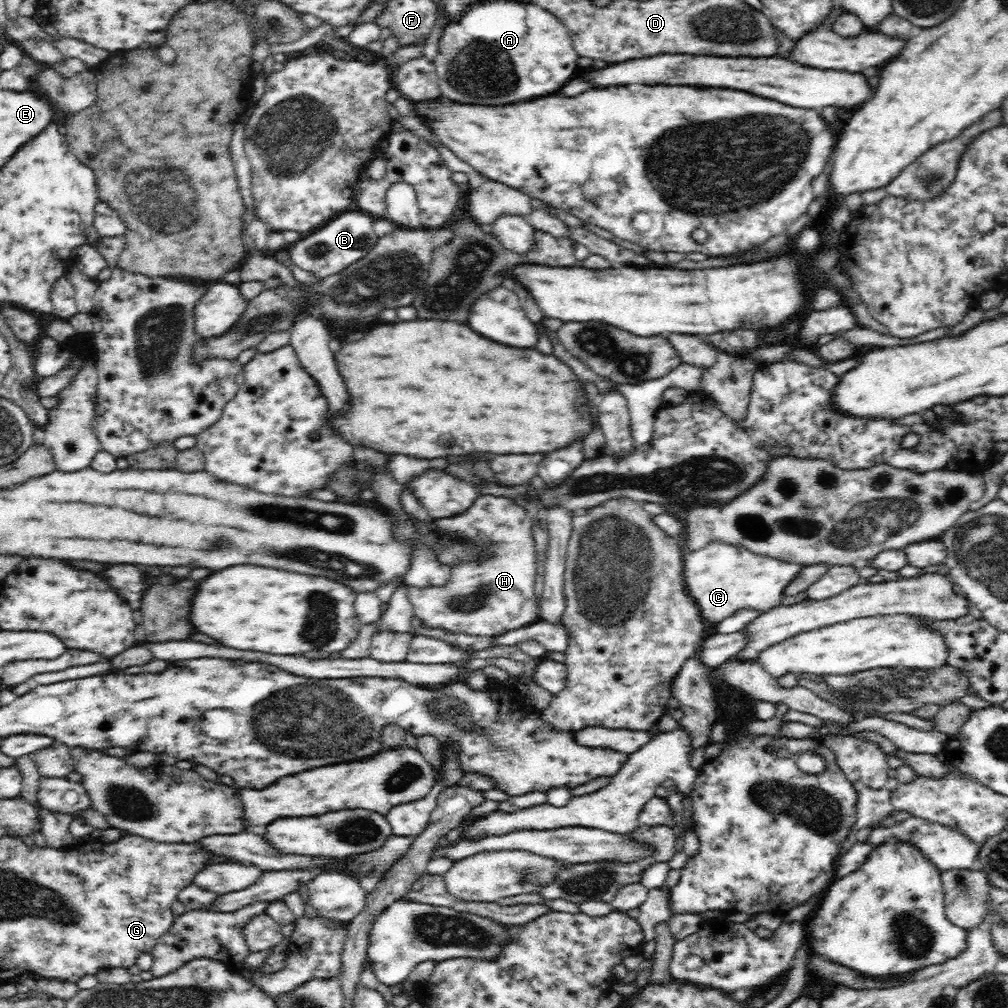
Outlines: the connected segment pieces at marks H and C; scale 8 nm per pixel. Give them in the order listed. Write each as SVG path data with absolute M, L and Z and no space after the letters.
M480 496L470 510L456 518L438 520L440 528L490 544L492 558L484 564L450 566L452 576L446 587L408 587L408 595L420 625L446 633L474 637L498 637L528 627L541 619L536 597L536 548L530 518L522 506L502 496Z
M710 542L708 546L696 552L684 554L682 576L688 596L694 599L704 624L710 628L742 610L766 613L781 606L784 588L796 578L800 569L802 566L793 562L780 562L775 558L756 556L741 546Z

